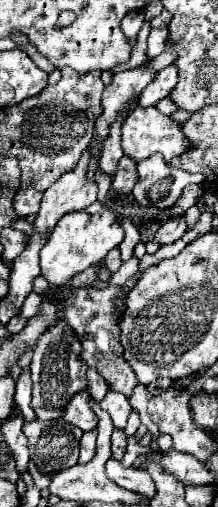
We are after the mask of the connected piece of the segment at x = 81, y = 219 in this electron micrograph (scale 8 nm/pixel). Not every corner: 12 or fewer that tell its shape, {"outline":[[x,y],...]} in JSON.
{"outline":[[114,210],[66,212],[40,252],[66,286],[124,240]]}

